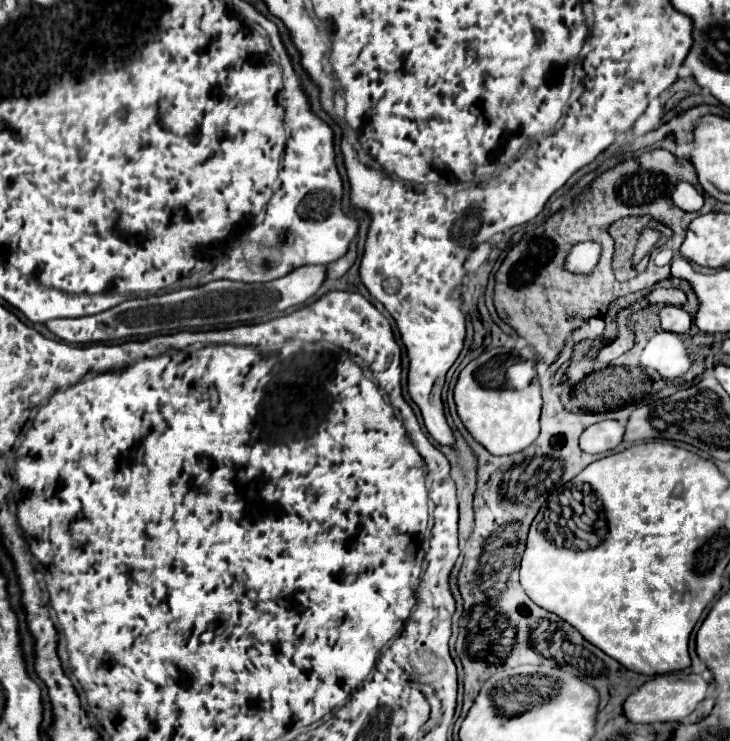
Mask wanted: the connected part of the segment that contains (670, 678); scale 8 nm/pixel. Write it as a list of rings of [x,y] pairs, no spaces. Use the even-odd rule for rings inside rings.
[[[661,674],[651,680],[647,680],[643,686],[639,686],[635,692],[629,694],[629,698],[623,702],[623,714],[629,722],[641,722],[641,724],[653,724],[653,722],[683,722],[683,718],[689,716],[697,708],[697,704],[705,698],[707,684],[699,674]]]

